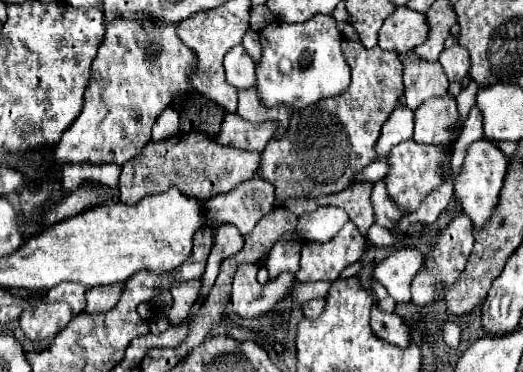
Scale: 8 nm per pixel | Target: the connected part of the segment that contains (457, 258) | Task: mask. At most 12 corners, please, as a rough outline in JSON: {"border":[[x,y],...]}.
{"border":[[465,213],[441,231],[413,279],[415,305],[431,305],[465,269],[473,249]]}

